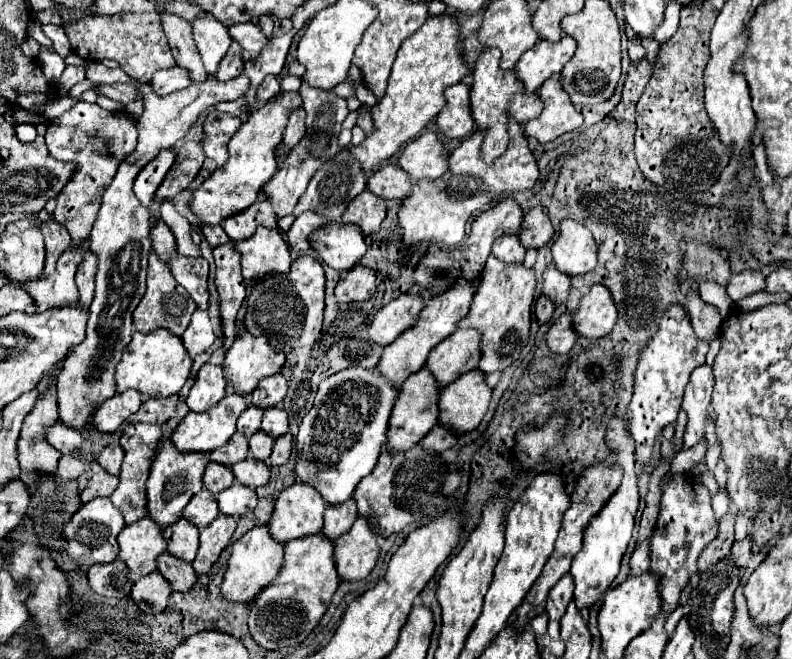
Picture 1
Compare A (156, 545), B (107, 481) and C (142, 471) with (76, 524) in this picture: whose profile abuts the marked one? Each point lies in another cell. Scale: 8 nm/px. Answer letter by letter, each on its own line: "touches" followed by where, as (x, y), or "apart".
A: touches (117, 540)
B: touches (96, 497)
C: touches (118, 509)

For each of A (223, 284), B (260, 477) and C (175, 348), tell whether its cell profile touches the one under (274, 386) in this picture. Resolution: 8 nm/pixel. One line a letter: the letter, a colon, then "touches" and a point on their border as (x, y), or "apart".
A: apart
B: apart
C: apart

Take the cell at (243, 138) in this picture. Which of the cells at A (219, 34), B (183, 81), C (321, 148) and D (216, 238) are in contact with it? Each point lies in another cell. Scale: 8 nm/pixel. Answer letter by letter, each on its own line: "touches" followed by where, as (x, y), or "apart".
A: apart
B: apart
C: touches (270, 178)
D: touches (209, 224)

